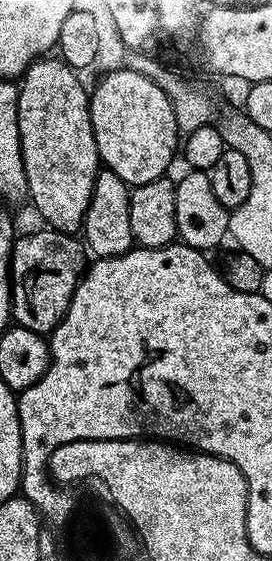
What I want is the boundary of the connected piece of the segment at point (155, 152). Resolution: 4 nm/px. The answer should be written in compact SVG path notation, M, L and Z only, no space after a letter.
M113 69L100 79L96 90L91 90L90 108L101 162L130 187L165 176L172 156L178 153L178 132L170 99L138 71Z

